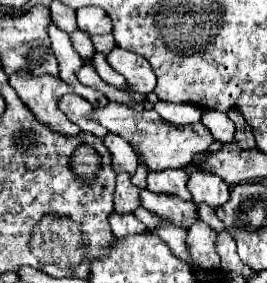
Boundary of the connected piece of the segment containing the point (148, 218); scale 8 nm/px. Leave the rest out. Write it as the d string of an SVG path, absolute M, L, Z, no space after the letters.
M138 206L138 208L134 210L134 214L136 214L136 216L146 224L146 228L150 228L150 230L152 230L154 226L158 226L158 220L160 220L160 218L158 218L158 216L154 216L150 210L146 210L146 208Z

